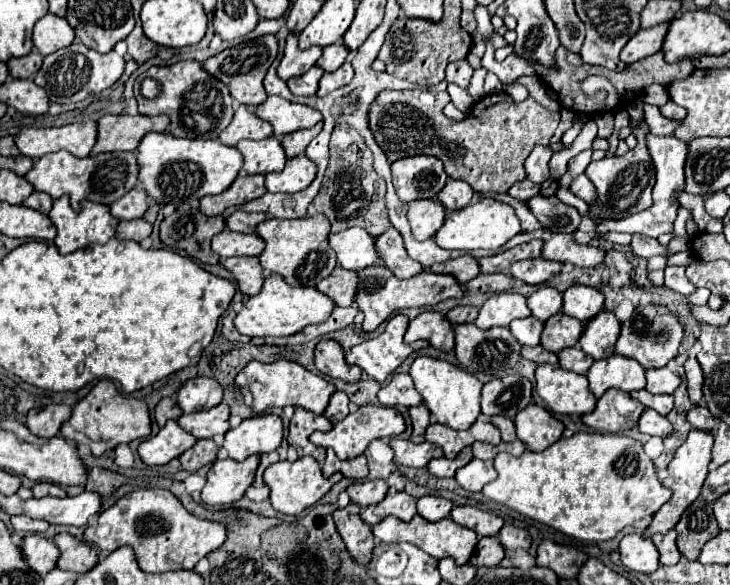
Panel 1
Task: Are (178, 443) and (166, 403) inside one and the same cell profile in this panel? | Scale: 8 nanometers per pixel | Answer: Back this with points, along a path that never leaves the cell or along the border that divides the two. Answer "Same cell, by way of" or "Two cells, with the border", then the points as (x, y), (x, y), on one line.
Two cells, with the border (161, 428), (163, 428), (163, 426), (165, 426), (165, 424), (170, 419), (177, 421)

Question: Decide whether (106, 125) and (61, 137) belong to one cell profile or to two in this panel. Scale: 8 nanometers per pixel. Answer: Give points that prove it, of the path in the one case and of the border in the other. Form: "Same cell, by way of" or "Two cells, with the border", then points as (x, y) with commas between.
Two cells, with the border (90, 155), (91, 150), (93, 149), (93, 146), (95, 145), (97, 139), (96, 122)

